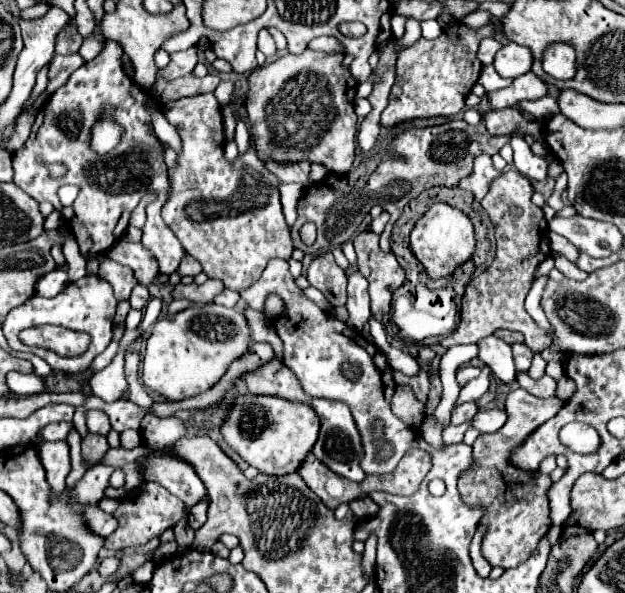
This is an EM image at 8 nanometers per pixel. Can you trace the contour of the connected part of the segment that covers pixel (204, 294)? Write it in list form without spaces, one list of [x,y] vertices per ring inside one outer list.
[[[209,279],[203,285],[195,285],[195,283],[191,283],[191,285],[179,285],[177,299],[185,297],[185,299],[191,299],[191,301],[195,301],[195,303],[201,305],[201,303],[211,303],[213,297],[217,293],[221,293],[221,291],[223,291],[223,283],[217,283],[217,279]]]

